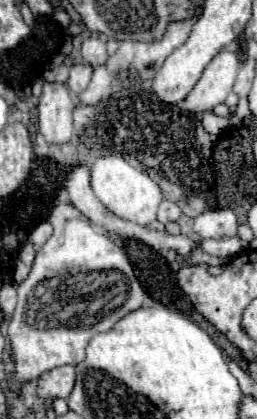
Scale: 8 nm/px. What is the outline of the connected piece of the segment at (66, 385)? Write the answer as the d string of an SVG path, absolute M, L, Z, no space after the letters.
M60 366L60 368L48 370L38 378L36 394L50 392L52 398L68 398L74 388L74 380L76 380L76 372L72 366Z

